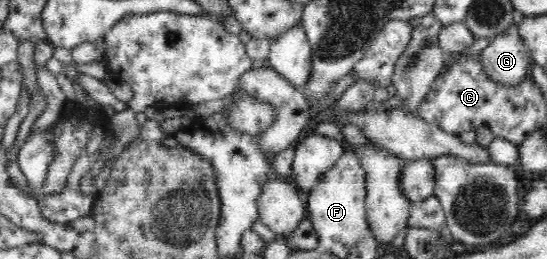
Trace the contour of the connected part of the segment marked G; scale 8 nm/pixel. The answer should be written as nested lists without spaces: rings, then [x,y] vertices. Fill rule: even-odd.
[[[501,33],[489,40],[480,58],[486,80],[504,88],[515,88],[529,72],[529,52],[516,33]]]

